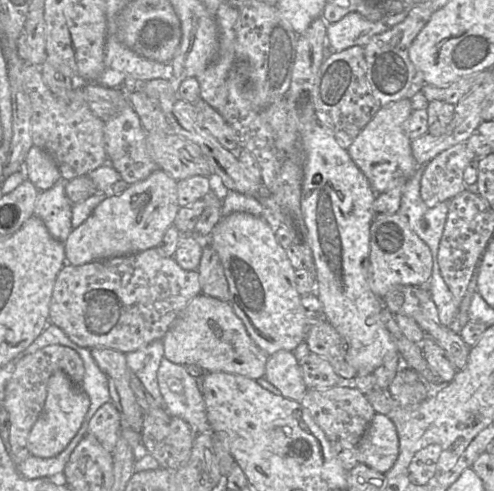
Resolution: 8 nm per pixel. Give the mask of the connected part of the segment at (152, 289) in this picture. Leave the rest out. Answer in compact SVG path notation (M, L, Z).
M151 248L83 265L66 264L55 281L49 321L59 327L78 346L88 349L108 348L127 354L162 339L189 302L201 293L197 271L185 270L174 257L164 257L156 248Z

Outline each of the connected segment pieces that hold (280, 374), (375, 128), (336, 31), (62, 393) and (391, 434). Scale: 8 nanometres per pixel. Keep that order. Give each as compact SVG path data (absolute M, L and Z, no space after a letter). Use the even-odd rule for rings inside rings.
M280 350L269 356L264 378L275 386L282 396L298 402L308 390L293 351Z
M408 98L383 106L347 149L349 156L366 176L376 194L387 191L396 183L405 182L419 166L412 154L412 140L403 129L403 124L412 111L412 101Z
M406 10L389 13L381 20L373 22L358 12L350 12L327 26L329 48L339 52L353 46L364 46L374 35L381 34L402 22L406 14Z
M57 371L49 381L43 411L29 434L27 441L29 453L40 458L53 458L61 454L81 429L89 406L90 399L81 387L74 384L64 372Z
M376 413L356 447L358 462L386 474L399 453L395 424L388 416Z

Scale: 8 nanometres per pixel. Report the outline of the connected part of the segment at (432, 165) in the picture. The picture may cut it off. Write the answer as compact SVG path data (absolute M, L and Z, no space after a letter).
M466 142L452 146L431 159L424 167L420 195L428 207L450 201L466 188L463 173L475 158Z

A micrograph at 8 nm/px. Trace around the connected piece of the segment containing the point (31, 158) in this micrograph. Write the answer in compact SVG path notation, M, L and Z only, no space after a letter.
M32 146L23 162L27 180L39 191L52 188L62 178L59 168L52 156L45 150Z

